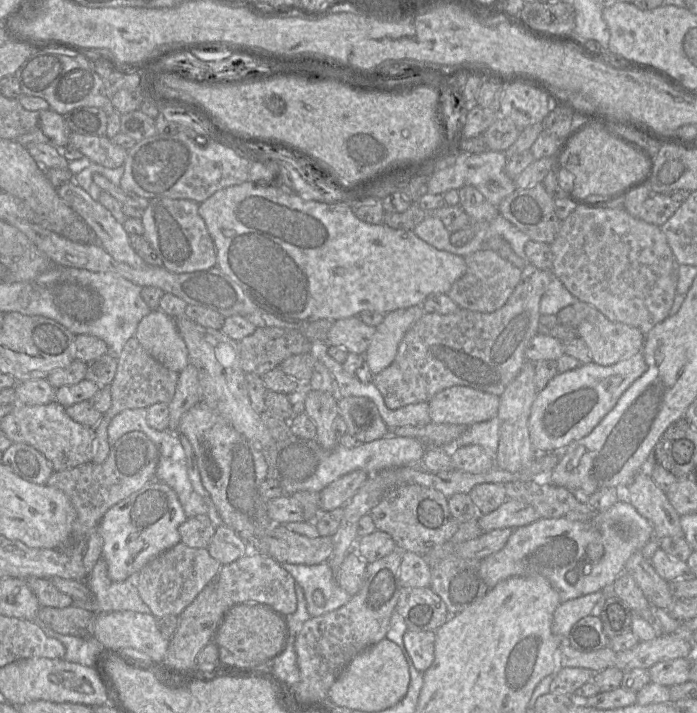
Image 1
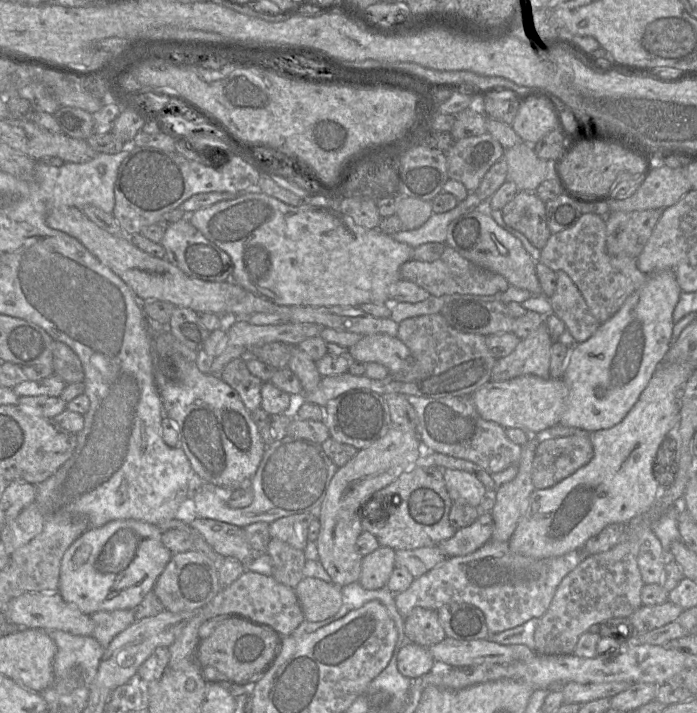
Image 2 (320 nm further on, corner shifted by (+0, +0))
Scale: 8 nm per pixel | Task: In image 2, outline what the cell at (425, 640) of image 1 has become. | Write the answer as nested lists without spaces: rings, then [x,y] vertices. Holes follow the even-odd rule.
[[[408,640],[397,656],[398,671],[411,680],[428,673],[435,665],[436,662],[428,648]]]

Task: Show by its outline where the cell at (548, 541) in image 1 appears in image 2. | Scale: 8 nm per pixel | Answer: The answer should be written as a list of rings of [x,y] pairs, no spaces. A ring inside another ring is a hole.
[[[490,540],[470,554],[447,557],[433,569],[415,578],[408,589],[395,594],[396,607],[401,616],[405,618],[415,607],[437,610],[452,602],[472,604],[484,614],[489,633],[497,634],[544,615],[562,579],[586,556],[590,555],[585,554],[583,547],[583,549],[574,550],[562,556],[537,559],[512,552],[508,542]]]

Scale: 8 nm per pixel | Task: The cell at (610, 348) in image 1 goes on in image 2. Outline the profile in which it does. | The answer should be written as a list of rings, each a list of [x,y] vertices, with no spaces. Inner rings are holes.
[[[564,271],[556,273],[556,290],[549,298],[553,312],[566,326],[576,343],[588,340],[600,322],[591,314],[581,292]]]

